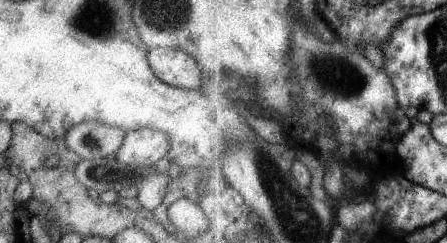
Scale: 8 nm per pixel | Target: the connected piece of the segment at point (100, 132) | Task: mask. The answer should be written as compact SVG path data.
M83 122L71 128L64 140L82 160L94 160L114 155L123 140L127 130L108 126L101 122Z

